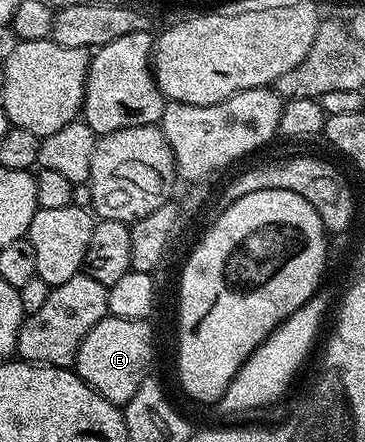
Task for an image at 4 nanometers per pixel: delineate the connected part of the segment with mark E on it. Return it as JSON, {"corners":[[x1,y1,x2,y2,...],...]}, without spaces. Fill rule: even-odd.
{"corners":[[111,316,94,324,78,348,74,363,76,375,91,390,123,408,151,371,148,369,152,366,152,330,148,325,145,320,122,320]]}

